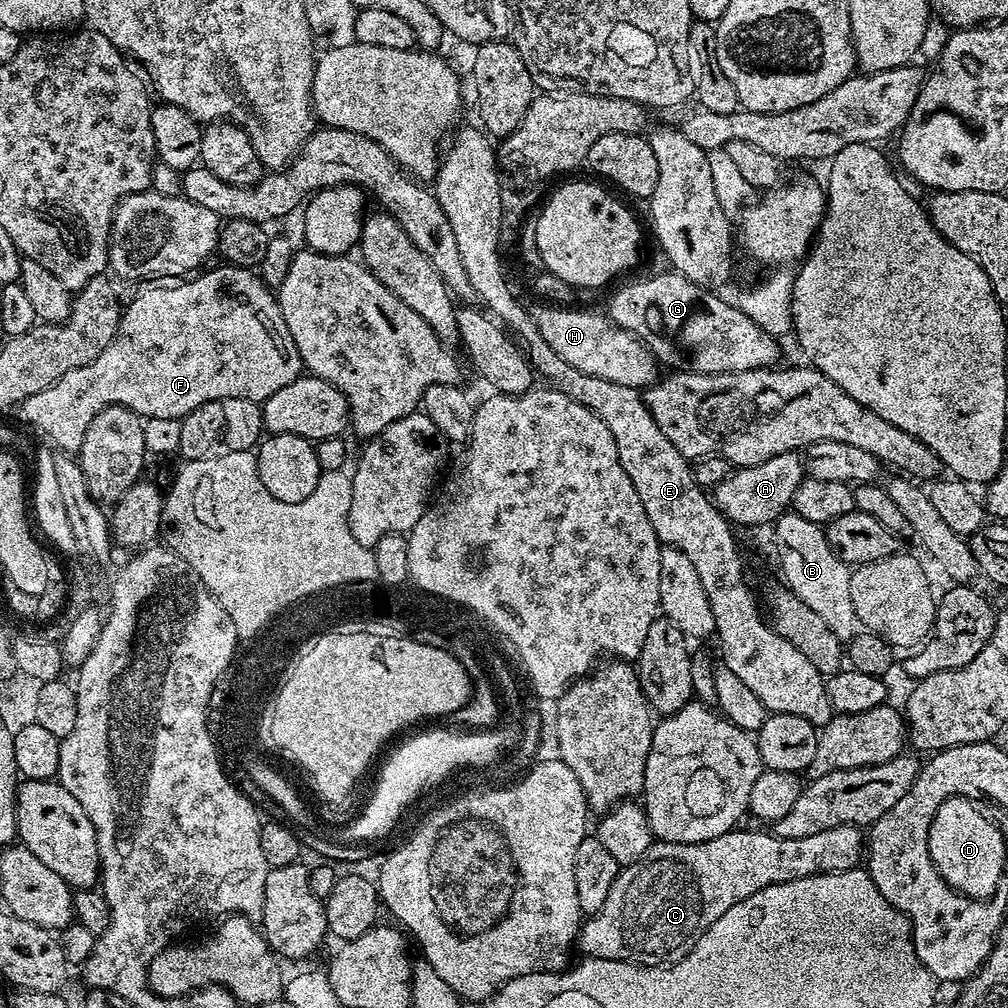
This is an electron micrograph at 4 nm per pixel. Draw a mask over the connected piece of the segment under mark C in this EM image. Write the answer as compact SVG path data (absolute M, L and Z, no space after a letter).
M855 824L834 826L834 830L810 834L810 838L778 838L768 830L740 831L733 830L718 838L693 844L653 843L640 861L621 867L602 910L591 913L581 923L579 951L581 948L588 958L621 960L627 964L644 964L647 968L676 964L694 950L694 942L698 942L698 938L702 938L702 934L706 934L709 926L718 922L730 906L738 906L738 902L750 898L750 894L758 894L758 890L766 890L766 886L794 882L798 878L859 868L866 856L865 833Z

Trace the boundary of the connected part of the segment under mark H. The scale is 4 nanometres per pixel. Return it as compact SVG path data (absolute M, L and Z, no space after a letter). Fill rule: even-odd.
M540 306L544 308L535 309L534 317L538 330L542 338L546 338L546 343L550 345L550 350L558 354L558 358L570 362L574 370L582 370L582 374L594 374L594 378L606 378L609 382L618 382L622 386L630 386L647 390L656 383L658 373L656 373L657 357L652 355L651 350L641 342L634 334L618 327L607 315L596 312L575 312L577 309L572 306Z

